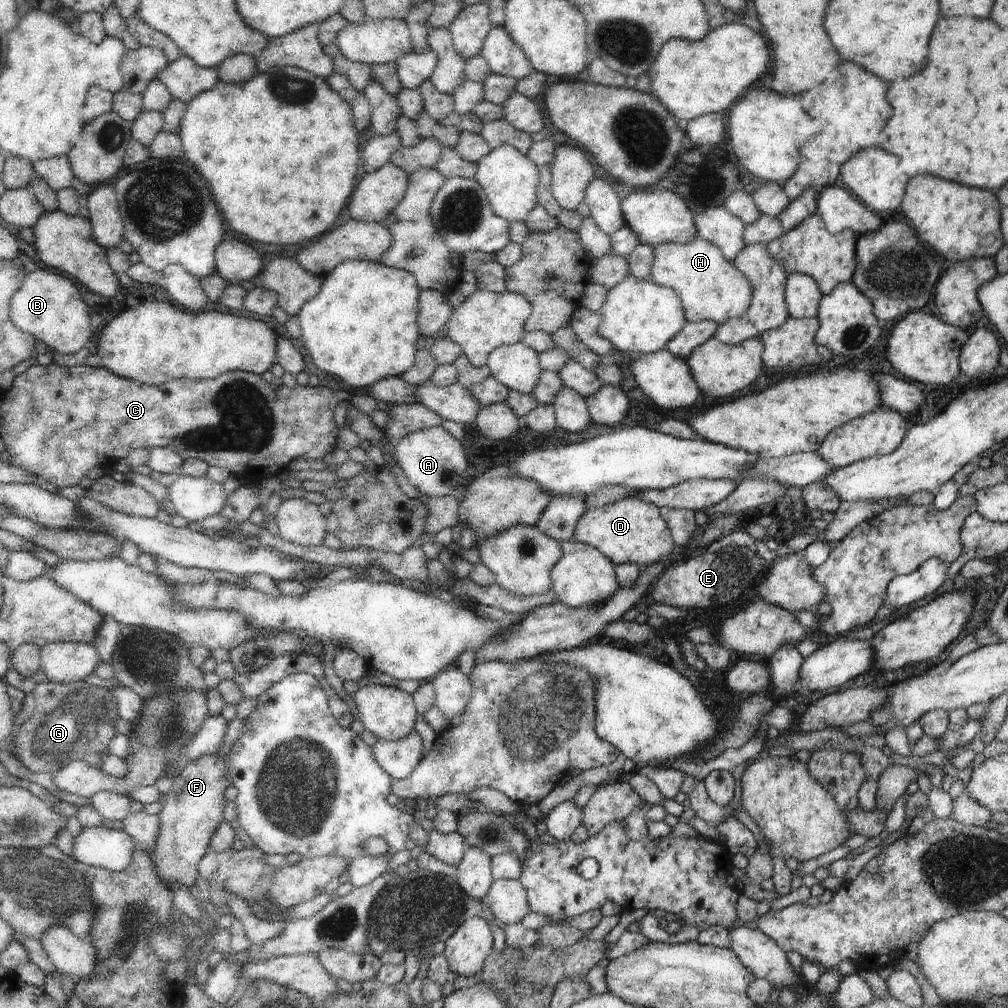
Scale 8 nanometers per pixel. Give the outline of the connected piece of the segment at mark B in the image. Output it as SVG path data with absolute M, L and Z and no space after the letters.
M36 269L27 276L24 286L12 299L11 316L24 332L47 344L54 353L74 354L92 338L90 310L82 300L80 290L72 280L50 270Z

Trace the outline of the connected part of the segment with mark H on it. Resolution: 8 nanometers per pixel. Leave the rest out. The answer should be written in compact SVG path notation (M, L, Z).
M696 237L692 242L682 244L665 242L656 245L654 251L655 262L648 279L679 293L687 322L716 321L720 324L748 310L753 291L750 282L712 241Z

